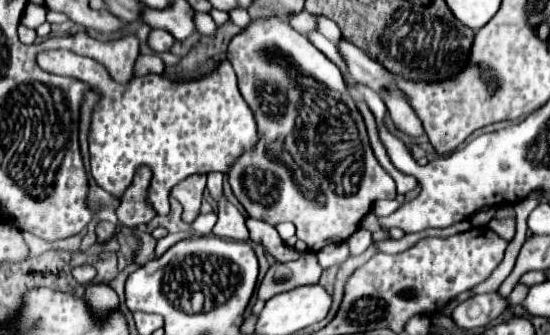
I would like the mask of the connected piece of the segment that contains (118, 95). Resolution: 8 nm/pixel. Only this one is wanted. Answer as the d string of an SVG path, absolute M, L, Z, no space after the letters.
M42 51L36 55L36 63L54 75L76 77L78 81L86 83L94 93L100 93L100 101L92 109L92 123L90 123L90 173L94 181L106 189L112 197L122 199L124 191L130 187L132 177L140 165L148 165L154 171L150 181L146 203L156 211L156 215L168 215L168 195L176 183L194 174L208 174L220 172L226 174L236 155L250 149L254 141L258 141L258 131L254 117L250 115L250 107L242 99L234 69L228 61L222 61L212 73L202 75L194 81L172 81L162 75L146 75L146 77L132 77L128 83L116 83L104 65L90 57L76 55L72 51Z

